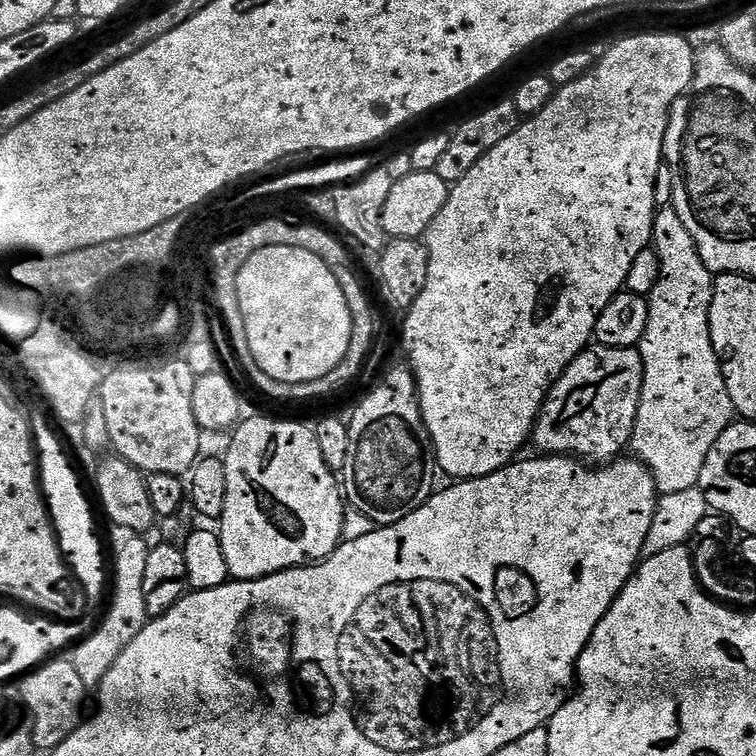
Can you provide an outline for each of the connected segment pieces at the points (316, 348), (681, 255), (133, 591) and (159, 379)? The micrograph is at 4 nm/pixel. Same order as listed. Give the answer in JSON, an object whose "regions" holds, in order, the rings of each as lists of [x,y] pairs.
{"regions":[[[[266,246],[258,250],[242,266],[242,274],[238,274],[238,306],[242,306],[242,314],[246,318],[246,338],[250,338],[250,350],[258,366],[270,374],[278,382],[287,384],[309,384],[315,380],[326,378],[346,358],[346,350],[350,350],[350,338],[352,337],[352,319],[350,318],[350,306],[346,306],[346,294],[342,294],[342,286],[338,286],[338,278],[331,270],[329,261],[310,254],[305,248],[294,246]]],[[[661,207],[657,211],[652,227],[652,246],[660,263],[660,275],[652,292],[646,296],[646,334],[642,334],[638,345],[644,363],[644,377],[630,448],[631,451],[636,451],[633,452],[635,459],[650,470],[657,493],[665,496],[699,485],[702,466],[706,466],[706,454],[710,454],[714,442],[718,442],[729,424],[733,423],[734,409],[710,338],[708,319],[714,275],[706,268],[698,246],[688,234],[676,208]]],[[[128,538],[128,541],[116,552],[116,589],[112,592],[112,609],[108,617],[100,624],[96,633],[84,636],[71,649],[70,659],[78,670],[82,682],[89,690],[95,689],[102,682],[102,678],[114,666],[118,654],[138,638],[140,631],[144,629],[150,617],[146,610],[146,594],[144,583],[146,582],[146,558],[150,547],[149,541],[144,538]]],[[[187,359],[157,368],[116,368],[102,380],[102,403],[115,455],[140,472],[183,477],[201,459],[202,433],[194,418],[194,382]]]]}

